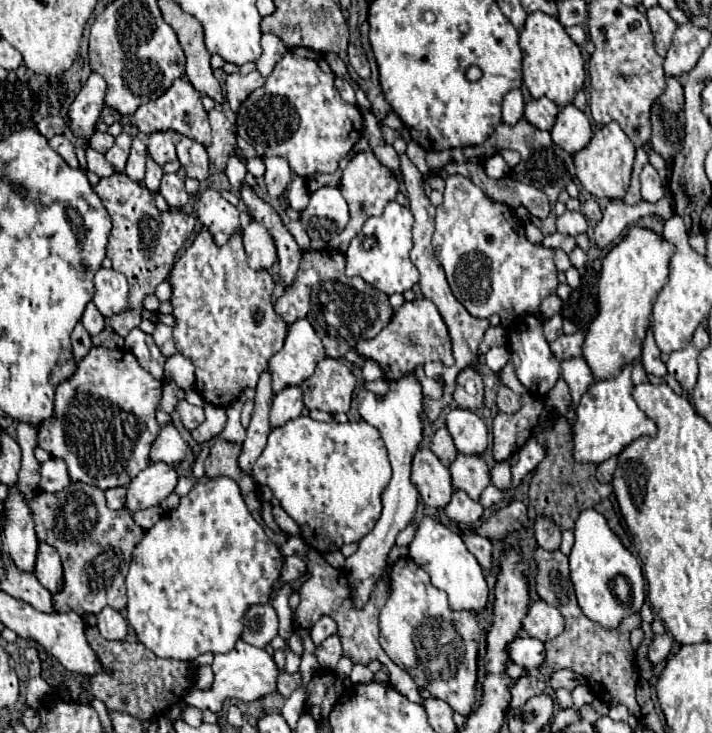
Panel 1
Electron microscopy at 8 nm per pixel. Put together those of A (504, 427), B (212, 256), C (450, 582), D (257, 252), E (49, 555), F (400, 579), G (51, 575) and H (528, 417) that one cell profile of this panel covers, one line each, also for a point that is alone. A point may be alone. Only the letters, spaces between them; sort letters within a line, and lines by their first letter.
A H
B
C
D
E G
F

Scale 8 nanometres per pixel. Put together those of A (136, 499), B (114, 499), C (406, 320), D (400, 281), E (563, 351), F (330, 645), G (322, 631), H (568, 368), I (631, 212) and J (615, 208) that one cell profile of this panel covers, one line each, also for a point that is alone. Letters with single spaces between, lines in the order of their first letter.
A
B
C
D
E
F
G
H
I J

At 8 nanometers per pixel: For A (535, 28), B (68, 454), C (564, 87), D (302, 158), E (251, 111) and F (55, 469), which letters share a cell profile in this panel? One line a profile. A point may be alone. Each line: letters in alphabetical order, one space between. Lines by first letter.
A C
B
D E
F

